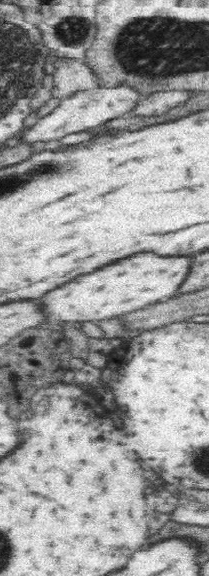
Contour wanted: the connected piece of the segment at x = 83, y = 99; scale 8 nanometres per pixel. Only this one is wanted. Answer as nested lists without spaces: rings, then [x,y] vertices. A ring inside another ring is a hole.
[[[103,84],[99,88],[93,90],[86,90],[83,92],[76,92],[69,98],[60,99],[59,105],[52,110],[52,112],[32,123],[27,123],[25,128],[19,132],[22,134],[21,142],[35,143],[35,142],[49,142],[53,140],[60,140],[73,132],[87,131],[89,128],[97,128],[101,124],[105,124],[107,120],[119,118],[125,112],[133,110],[137,106],[139,94],[137,90],[133,90],[131,86],[115,87],[108,84]]]

